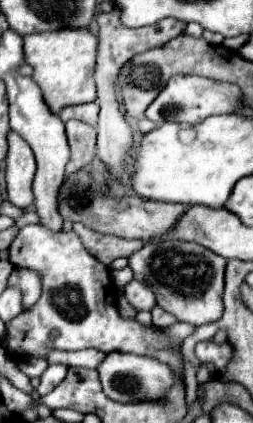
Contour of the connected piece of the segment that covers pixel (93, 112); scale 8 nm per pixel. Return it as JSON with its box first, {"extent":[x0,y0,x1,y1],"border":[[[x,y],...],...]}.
{"extent":[60,103,98,125],"border":[[[86,103],[86,105],[74,105],[74,107],[64,107],[64,111],[60,111],[60,119],[66,123],[70,119],[78,119],[84,121],[88,125],[96,125],[98,123],[98,103]]]}

